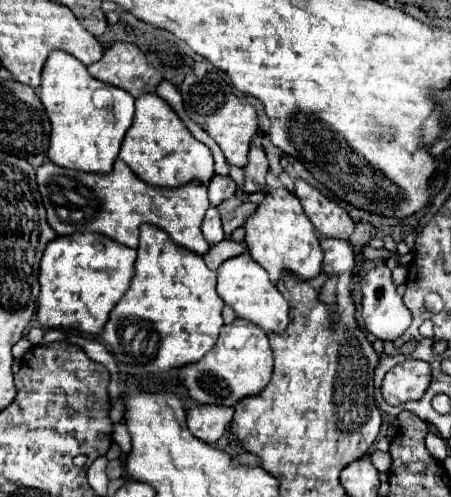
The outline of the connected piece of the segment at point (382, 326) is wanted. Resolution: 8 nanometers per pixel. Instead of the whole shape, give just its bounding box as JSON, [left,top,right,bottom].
[362,265,412,341]

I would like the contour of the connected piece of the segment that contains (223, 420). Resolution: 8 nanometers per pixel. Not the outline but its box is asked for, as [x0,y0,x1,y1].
[188,405,234,443]

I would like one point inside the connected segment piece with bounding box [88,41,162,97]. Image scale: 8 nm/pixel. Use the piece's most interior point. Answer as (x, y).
(123, 65)

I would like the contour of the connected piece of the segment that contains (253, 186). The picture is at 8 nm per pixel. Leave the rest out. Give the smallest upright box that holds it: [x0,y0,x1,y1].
[244,143,268,191]

